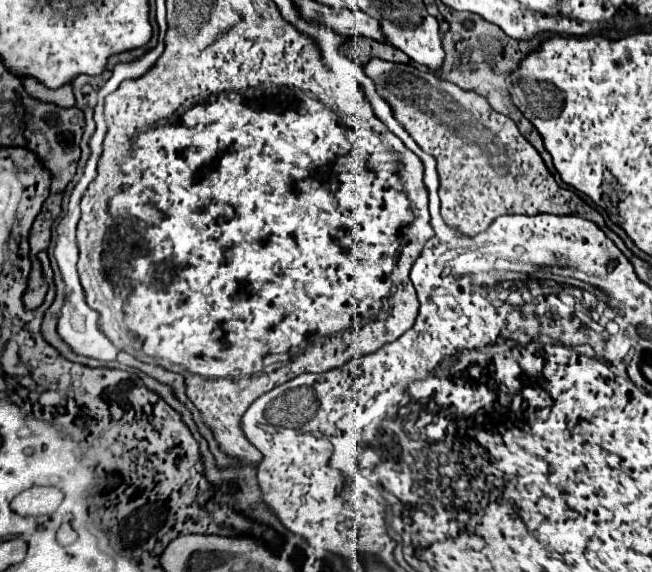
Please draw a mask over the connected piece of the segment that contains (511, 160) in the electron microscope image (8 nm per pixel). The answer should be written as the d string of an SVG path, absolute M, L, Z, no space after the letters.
M370 59L370 63L364 65L366 75L374 79L380 95L392 103L396 119L402 123L402 127L414 137L414 141L438 161L438 173L440 173L440 201L442 201L442 217L448 225L456 227L458 231L464 231L466 235L476 235L488 229L492 219L506 215L506 213L518 213L518 215L538 215L538 213L552 213L552 215L576 215L584 217L592 223L596 223L604 233L610 233L610 229L604 225L602 215L592 209L586 201L582 201L574 191L568 191L564 187L558 187L552 173L546 169L542 157L538 151L518 133L516 123L512 123L508 117L492 111L488 107L488 101L476 93L460 91L454 83L440 81L428 71L418 71L414 67L388 63L382 59Z

